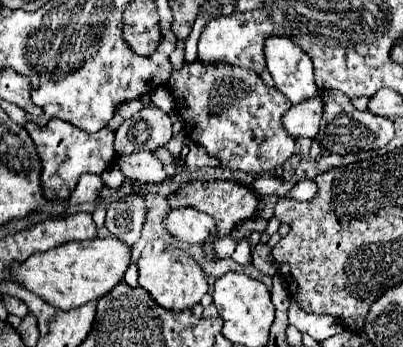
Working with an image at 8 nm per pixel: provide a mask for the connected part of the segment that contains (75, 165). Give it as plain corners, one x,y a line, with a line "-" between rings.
50,119
46,127
38,127
36,123
26,123
24,129
28,131
28,135
34,141
34,147
40,155
40,181
42,181
42,195
46,197
46,201
50,199
68,199
80,179
80,175
84,173
96,173
100,175
102,171
106,171
114,157
114,133
104,127
96,133
86,133
80,131
78,127
72,127
72,123
64,123
60,119

